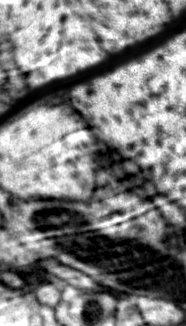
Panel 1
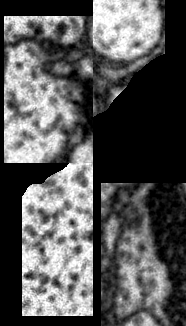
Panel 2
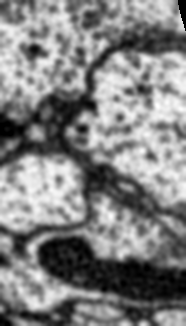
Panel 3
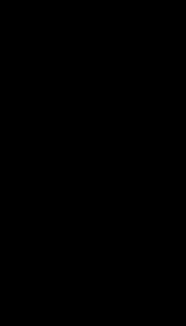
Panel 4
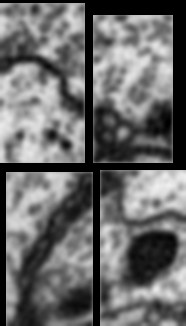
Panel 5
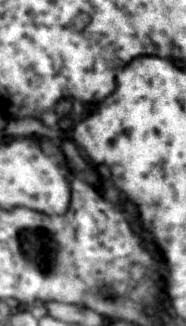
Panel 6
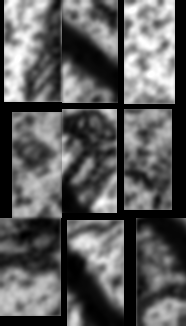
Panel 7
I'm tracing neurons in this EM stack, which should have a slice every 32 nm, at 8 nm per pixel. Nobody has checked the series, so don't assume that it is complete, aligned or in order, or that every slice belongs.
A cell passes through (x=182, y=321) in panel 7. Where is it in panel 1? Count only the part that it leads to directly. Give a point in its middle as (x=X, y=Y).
(x=157, y=313)

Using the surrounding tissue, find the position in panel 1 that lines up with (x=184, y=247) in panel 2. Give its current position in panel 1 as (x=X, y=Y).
(x=117, y=264)

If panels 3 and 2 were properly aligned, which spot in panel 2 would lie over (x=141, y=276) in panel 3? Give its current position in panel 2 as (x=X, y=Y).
(x=173, y=239)

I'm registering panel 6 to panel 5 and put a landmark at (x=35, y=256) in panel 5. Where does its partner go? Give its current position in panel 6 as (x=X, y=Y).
(x=155, y=247)

